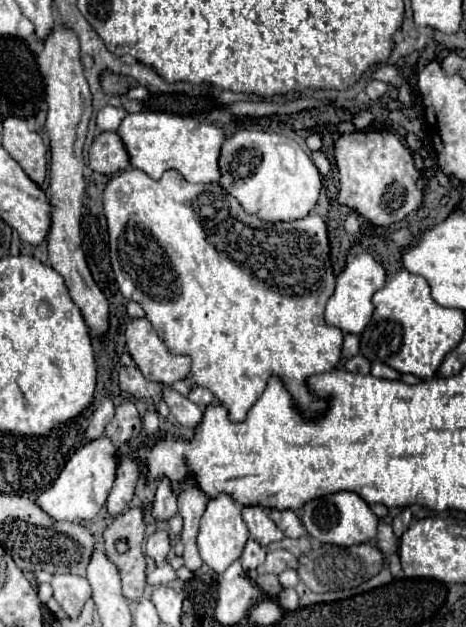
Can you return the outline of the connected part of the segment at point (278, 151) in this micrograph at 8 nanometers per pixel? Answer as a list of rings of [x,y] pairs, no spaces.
[[[240,129],[228,137],[220,153],[220,185],[234,195],[242,207],[264,221],[296,221],[306,217],[318,201],[322,177],[304,149],[280,133]]]

